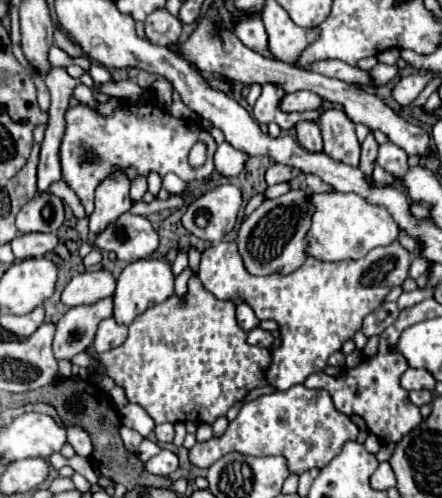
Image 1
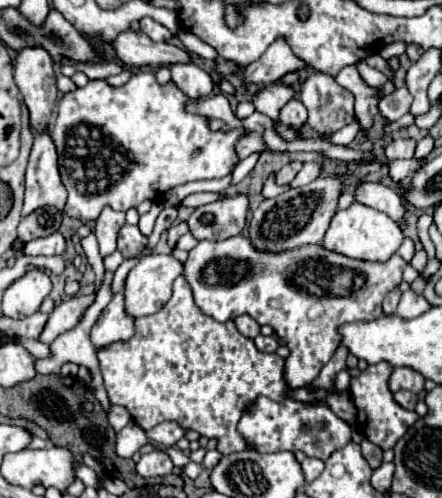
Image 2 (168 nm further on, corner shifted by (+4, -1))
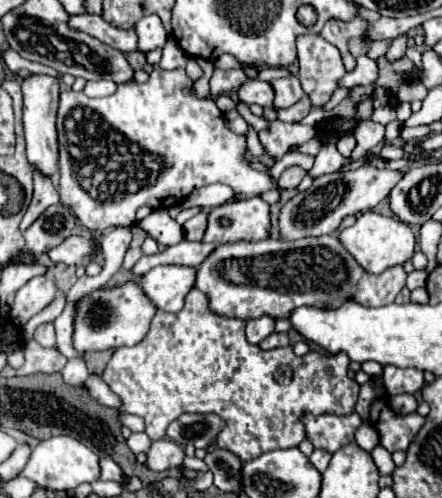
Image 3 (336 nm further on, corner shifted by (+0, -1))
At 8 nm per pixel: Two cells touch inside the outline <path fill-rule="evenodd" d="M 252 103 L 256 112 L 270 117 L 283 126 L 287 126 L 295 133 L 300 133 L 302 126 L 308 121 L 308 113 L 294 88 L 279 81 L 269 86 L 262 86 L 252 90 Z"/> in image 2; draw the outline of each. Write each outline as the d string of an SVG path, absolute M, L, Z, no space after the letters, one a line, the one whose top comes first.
M279 81L269 86L262 86L252 90L252 103L256 107L256 112L270 117L275 123L278 120L282 107L296 98L294 88Z
M298 97L293 98L282 107L277 120L279 124L287 126L291 130L295 130L295 133L300 133L302 126L304 126L307 121L307 109L302 105Z

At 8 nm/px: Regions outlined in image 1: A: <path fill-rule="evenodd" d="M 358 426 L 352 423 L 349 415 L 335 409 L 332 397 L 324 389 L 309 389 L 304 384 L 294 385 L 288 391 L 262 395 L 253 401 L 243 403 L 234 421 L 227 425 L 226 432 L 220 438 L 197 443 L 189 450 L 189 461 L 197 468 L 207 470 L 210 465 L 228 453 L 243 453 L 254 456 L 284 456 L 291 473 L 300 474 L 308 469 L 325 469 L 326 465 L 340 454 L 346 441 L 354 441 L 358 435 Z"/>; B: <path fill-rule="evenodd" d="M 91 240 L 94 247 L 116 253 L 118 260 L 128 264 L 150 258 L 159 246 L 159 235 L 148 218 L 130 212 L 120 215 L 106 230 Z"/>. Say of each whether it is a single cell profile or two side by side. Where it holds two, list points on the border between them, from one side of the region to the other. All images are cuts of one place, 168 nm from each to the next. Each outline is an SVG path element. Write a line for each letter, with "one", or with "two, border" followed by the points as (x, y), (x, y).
A: one
B: one

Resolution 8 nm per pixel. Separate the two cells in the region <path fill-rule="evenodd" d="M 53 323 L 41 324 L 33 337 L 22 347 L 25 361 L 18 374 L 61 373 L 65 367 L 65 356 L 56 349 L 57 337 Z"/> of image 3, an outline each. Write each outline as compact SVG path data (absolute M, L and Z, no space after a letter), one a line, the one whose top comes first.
M53 323L41 324L33 333L33 339L44 348L55 348L57 337L55 336L55 326Z
M31 338L22 347L25 361L18 374L61 373L65 367L65 356L55 348L44 348Z

